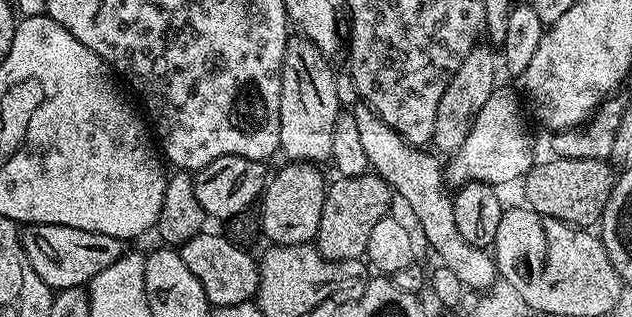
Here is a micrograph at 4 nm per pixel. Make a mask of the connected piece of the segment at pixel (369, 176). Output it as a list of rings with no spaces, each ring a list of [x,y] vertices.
[[[372,171],[360,177],[337,176],[335,180],[324,194],[322,219],[318,223],[314,244],[326,261],[354,261],[367,254],[370,231],[378,224],[378,219],[389,216],[393,190]]]

